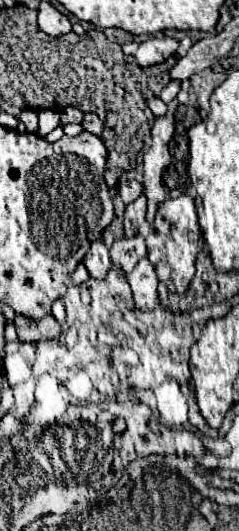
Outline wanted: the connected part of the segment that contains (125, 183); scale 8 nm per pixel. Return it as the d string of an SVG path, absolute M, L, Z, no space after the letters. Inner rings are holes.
M122 180L120 184L118 184L118 192L120 192L120 196L122 196L122 200L124 200L124 204L130 204L130 202L134 202L140 194L144 194L144 186L138 182L138 180Z

